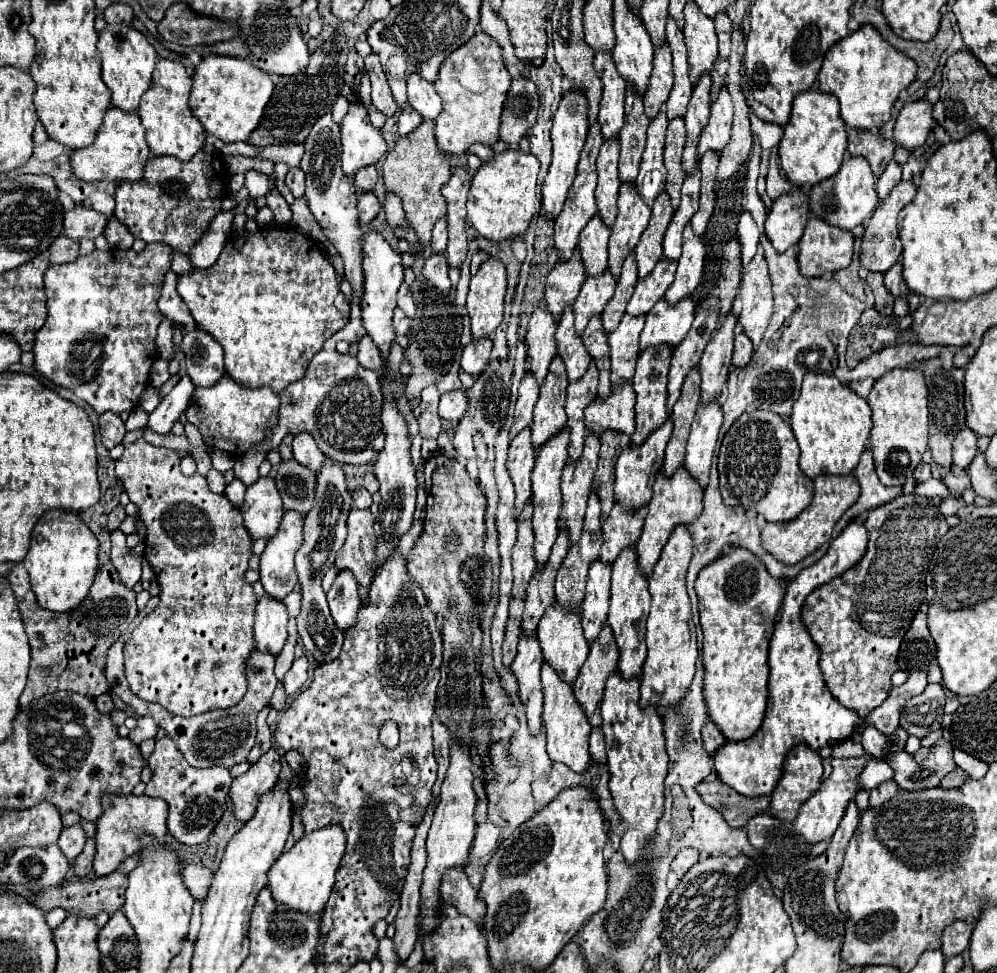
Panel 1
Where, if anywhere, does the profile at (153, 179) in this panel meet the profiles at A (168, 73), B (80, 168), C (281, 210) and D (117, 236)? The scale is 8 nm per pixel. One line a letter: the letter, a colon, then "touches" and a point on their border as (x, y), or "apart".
A: touches (176, 157)
B: touches (140, 177)
C: apart
D: touches (125, 226)

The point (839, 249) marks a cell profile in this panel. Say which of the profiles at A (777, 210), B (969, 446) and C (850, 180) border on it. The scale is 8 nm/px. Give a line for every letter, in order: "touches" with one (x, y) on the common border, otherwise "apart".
A: touches (803, 231)
B: apart
C: touches (830, 223)

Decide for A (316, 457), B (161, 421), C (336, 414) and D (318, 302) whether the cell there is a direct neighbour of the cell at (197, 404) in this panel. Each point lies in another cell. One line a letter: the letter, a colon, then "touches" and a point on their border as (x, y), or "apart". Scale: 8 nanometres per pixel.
A: apart
B: touches (190, 401)
C: touches (270, 429)
D: touches (251, 386)

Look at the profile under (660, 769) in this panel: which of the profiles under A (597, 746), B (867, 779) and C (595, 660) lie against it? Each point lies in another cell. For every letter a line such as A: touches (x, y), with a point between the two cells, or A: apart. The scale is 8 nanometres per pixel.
A: touches (605, 744)
B: apart
C: touches (601, 697)

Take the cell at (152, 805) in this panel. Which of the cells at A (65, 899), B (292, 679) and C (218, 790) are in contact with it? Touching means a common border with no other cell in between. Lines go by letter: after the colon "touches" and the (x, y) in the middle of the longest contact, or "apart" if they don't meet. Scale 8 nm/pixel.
A: touches (106, 875)
B: apart
C: touches (167, 810)

